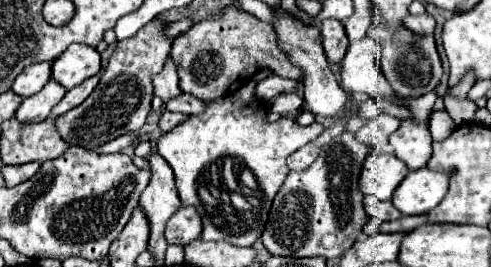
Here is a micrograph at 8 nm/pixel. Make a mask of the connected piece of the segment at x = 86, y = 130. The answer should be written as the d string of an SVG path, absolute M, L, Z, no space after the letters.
M155 18L149 24L145 24L135 36L117 42L115 52L109 58L109 66L101 74L101 80L97 88L91 92L91 96L83 104L55 120L57 132L61 132L61 138L65 138L67 144L95 150L109 140L141 130L151 110L151 76L155 76L163 68L165 58L171 50L171 38L163 36L161 32L163 24L165 20Z

